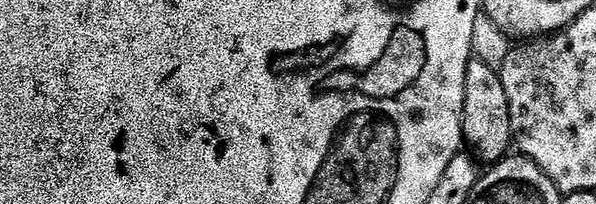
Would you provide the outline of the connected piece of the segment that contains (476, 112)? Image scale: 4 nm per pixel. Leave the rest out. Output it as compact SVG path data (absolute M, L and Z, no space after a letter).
M475 56L468 61L466 68L464 140L469 147L473 146L471 149L474 151L475 157L484 164L499 162L509 153L510 147L513 145L512 129L510 128L510 100L506 100L506 88L502 88L499 69L490 64L484 64Z

